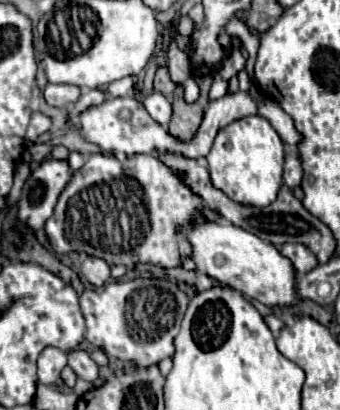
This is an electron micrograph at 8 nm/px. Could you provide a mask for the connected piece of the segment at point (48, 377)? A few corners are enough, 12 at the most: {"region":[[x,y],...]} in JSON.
{"region":[[46,347],[38,357],[38,381],[54,385],[66,353]]}

